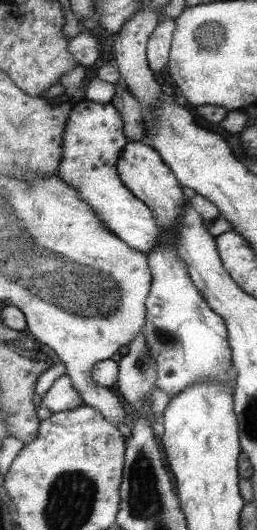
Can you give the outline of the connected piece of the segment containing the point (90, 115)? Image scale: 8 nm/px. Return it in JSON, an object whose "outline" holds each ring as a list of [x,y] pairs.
{"outline":[[[85,99],[77,102],[69,112],[62,136],[61,161],[56,175],[74,189],[82,201],[91,206],[109,231],[112,231],[129,247],[148,254],[158,244],[160,225],[157,225],[152,211],[140,199],[137,199],[132,191],[129,191],[116,171],[116,163],[128,143],[124,123],[117,108],[111,102],[95,103]]]}

